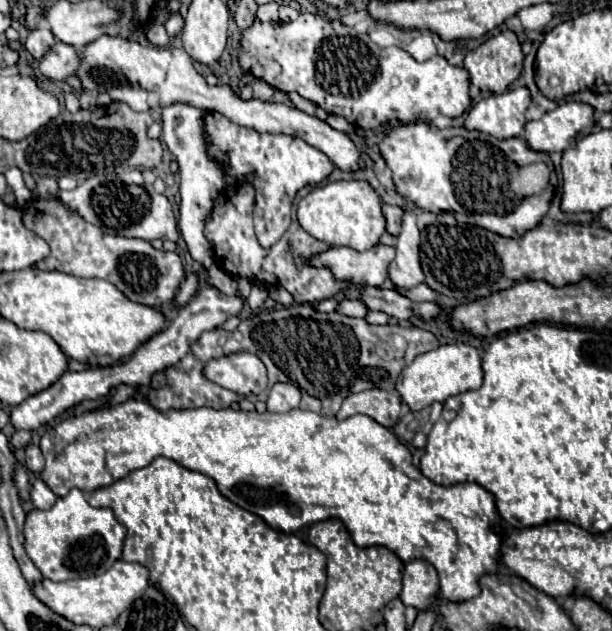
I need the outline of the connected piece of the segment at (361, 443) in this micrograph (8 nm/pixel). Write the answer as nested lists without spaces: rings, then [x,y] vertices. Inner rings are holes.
[[[132,397],[120,405],[84,411],[56,423],[42,435],[40,449],[46,457],[40,479],[58,497],[64,497],[72,487],[92,493],[134,469],[148,467],[156,457],[168,457],[186,469],[212,477],[226,499],[262,517],[276,531],[294,533],[318,521],[340,519],[358,547],[386,547],[402,561],[426,559],[432,563],[438,571],[444,599],[460,601],[476,597],[480,593],[478,577],[502,569],[498,563],[500,535],[490,531],[490,525],[500,523],[494,497],[476,483],[446,487],[424,477],[414,465],[410,471],[410,451],[396,435],[366,415],[338,421],[336,417],[302,409],[282,415],[212,407],[158,411],[148,401]]]

